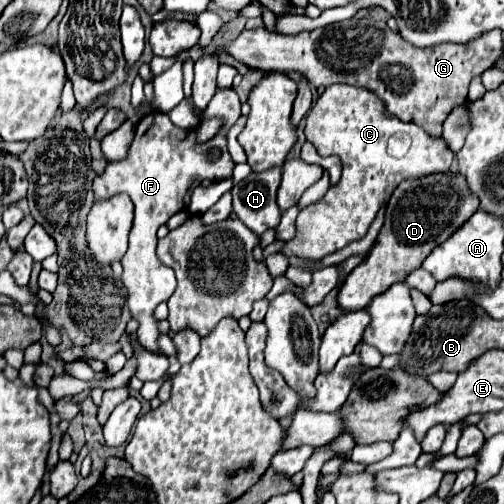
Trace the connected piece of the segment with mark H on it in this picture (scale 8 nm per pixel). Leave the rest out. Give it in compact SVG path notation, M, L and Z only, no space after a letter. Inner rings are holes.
M278 166L264 172L252 172L232 188L236 216L256 234L280 224L282 212L276 204L280 174Z

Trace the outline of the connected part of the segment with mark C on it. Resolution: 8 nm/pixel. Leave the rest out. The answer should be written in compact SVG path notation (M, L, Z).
M332 84L324 90L324 94L314 102L310 114L308 114L308 126L304 128L306 140L316 146L316 150L322 156L336 154L342 160L342 178L338 184L334 184L324 198L318 202L306 206L300 210L296 218L298 234L294 240L290 240L282 252L286 256L298 254L304 258L324 258L336 250L342 250L354 240L364 238L370 224L374 222L378 210L384 202L392 196L392 192L410 178L422 178L428 174L444 174L450 170L450 164L454 160L454 152L446 146L444 136L430 136L422 126L414 122L402 122L394 114L390 114L384 106L384 100L380 100L372 90L366 90L362 86L348 86L348 84Z

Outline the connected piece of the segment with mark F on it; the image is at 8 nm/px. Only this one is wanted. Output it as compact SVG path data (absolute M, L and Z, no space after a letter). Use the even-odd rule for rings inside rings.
M218 88L214 98L210 100L210 104L204 110L196 108L190 96L186 98L186 102L192 106L198 122L212 120L212 118L222 120L222 128L214 138L210 138L206 142L198 142L196 140L198 126L192 130L184 130L184 128L174 126L166 114L150 112L138 122L136 138L130 146L126 160L108 164L104 168L104 172L96 174L96 178L92 182L94 200L106 200L106 198L112 198L120 192L126 192L134 202L134 226L130 232L128 252L122 258L122 266L124 266L122 282L128 290L126 302L132 312L132 318L138 320L138 324L140 324L138 332L136 332L140 342L144 342L144 346L148 346L150 350L158 350L158 352L160 352L160 348L156 344L158 328L156 328L156 318L152 316L152 312L160 302L166 302L172 296L172 292L176 290L176 276L174 276L172 268L160 264L160 260L156 258L156 242L158 242L156 230L164 222L168 222L168 218L172 214L176 214L188 206L192 190L196 186L200 186L202 180L220 182L224 178L230 178L232 170L236 166L228 148L224 148L228 130L240 118L240 98L238 98L236 90L234 88ZM212 146L222 150L222 156L214 162L210 162L206 158L206 152Z

